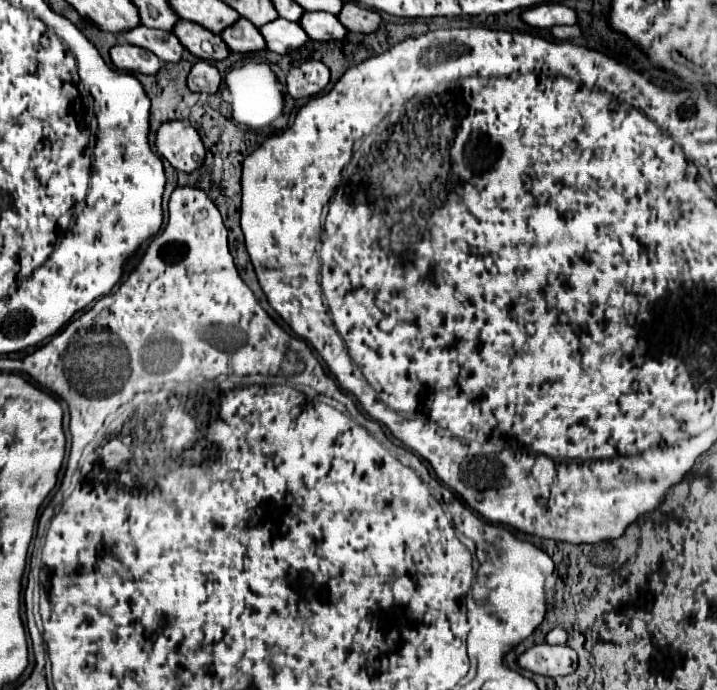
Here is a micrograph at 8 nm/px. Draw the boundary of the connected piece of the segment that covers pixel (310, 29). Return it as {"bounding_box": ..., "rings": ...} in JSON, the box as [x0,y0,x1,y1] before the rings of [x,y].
{"bounding_box":[298,11,346,41],"rings":[[[306,11],[298,23],[308,33],[308,37],[316,39],[316,41],[342,39],[346,35],[346,29],[340,25],[336,15],[332,15],[332,13],[322,13],[322,11],[310,13],[310,11]]]}

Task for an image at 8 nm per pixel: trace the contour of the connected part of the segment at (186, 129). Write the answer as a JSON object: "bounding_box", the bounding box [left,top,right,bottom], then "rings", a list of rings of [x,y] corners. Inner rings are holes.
{"bounding_box":[156,121,204,171],"rings":[[[166,121],[156,131],[158,153],[176,171],[194,171],[204,163],[204,145],[196,129],[182,121]]]}

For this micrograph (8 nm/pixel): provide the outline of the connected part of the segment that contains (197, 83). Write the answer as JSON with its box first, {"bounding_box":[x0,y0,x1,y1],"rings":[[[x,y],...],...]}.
{"bounding_box":[188,61,222,93],"rings":[[[208,61],[194,63],[188,75],[188,87],[196,93],[216,93],[220,81],[222,81],[220,71]]]}

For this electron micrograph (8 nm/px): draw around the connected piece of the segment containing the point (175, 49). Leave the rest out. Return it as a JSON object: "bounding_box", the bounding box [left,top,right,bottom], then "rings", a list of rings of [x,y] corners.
{"bounding_box":[120,25,184,61],"rings":[[[138,25],[138,29],[126,29],[126,33],[120,33],[126,43],[134,43],[136,47],[144,47],[160,57],[160,61],[180,61],[184,55],[184,47],[174,37],[174,33],[166,33],[160,29],[150,29],[144,25]]]}

